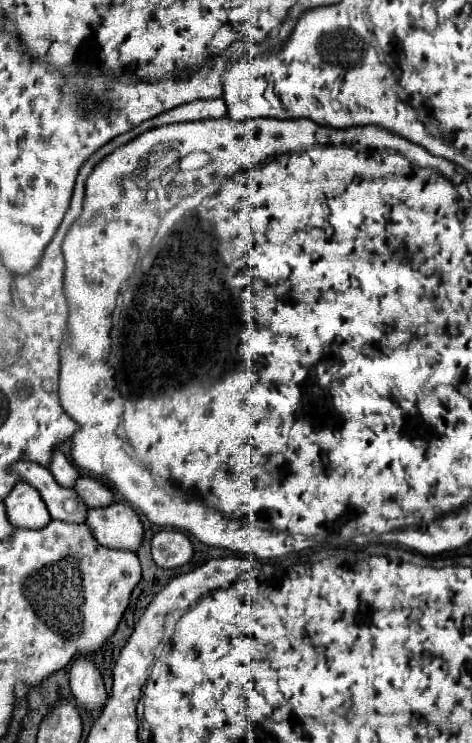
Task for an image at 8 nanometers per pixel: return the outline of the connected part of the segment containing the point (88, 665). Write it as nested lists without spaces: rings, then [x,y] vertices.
[[[82,655],[72,663],[70,669],[70,689],[76,703],[86,709],[102,709],[106,705],[106,689],[96,663]]]

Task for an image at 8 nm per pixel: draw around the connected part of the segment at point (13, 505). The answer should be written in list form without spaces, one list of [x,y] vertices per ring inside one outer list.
[[[18,483],[10,495],[4,499],[6,513],[12,525],[26,529],[42,529],[50,523],[50,513],[38,495],[28,483]]]

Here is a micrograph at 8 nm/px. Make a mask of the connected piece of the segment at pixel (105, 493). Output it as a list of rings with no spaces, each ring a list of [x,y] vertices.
[[[80,477],[76,481],[74,489],[80,493],[82,501],[88,507],[106,507],[106,505],[112,505],[114,503],[114,491],[108,485],[96,481],[96,479]]]

